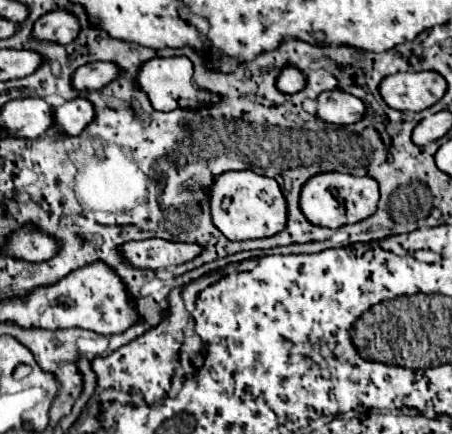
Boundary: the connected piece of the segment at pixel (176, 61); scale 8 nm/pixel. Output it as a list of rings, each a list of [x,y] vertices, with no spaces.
[[[155,57],[155,59],[149,59],[141,65],[135,83],[141,91],[147,93],[153,109],[157,109],[157,111],[177,109],[179,99],[199,99],[203,103],[205,101],[215,103],[217,101],[215,95],[201,91],[201,89],[195,89],[195,85],[191,85],[191,73],[193,73],[193,65],[187,57]]]

